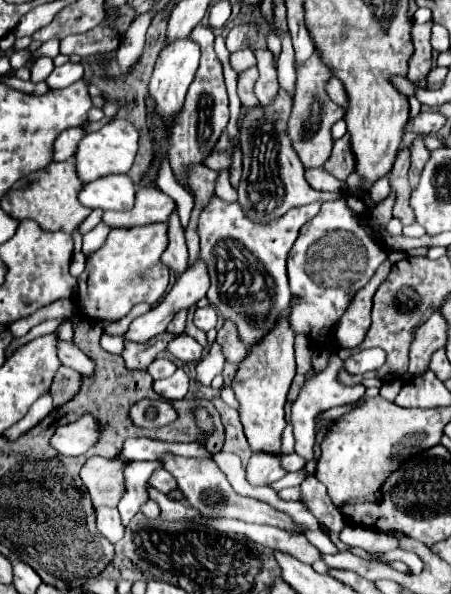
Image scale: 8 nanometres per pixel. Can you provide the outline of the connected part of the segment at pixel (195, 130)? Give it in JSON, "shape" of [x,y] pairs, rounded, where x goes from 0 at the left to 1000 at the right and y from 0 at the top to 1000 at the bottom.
{"shape":[[[432,45],[424,52],[424,66],[437,69],[446,76],[446,106],[441,106],[441,120],[432,126],[432,136],[424,140],[419,153],[415,153],[415,167],[401,180],[401,187],[392,190],[392,200],[384,204],[384,210],[375,214],[375,251],[370,251],[370,264],[379,271],[379,285],[392,295],[392,305],[401,311],[410,301],[410,281],[428,278],[428,274],[450,274],[455,261],[463,261],[463,254],[472,251],[472,241],[481,241],[486,227],[494,224],[494,217],[508,207],[508,163],[503,163],[503,146],[494,136],[494,116],[490,106],[472,86],[472,52],[459,45]]]}

